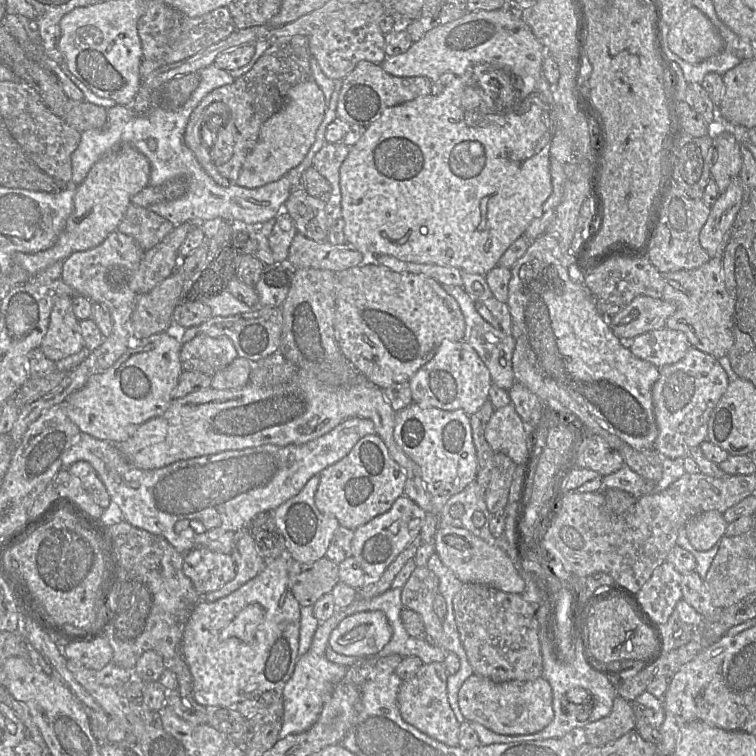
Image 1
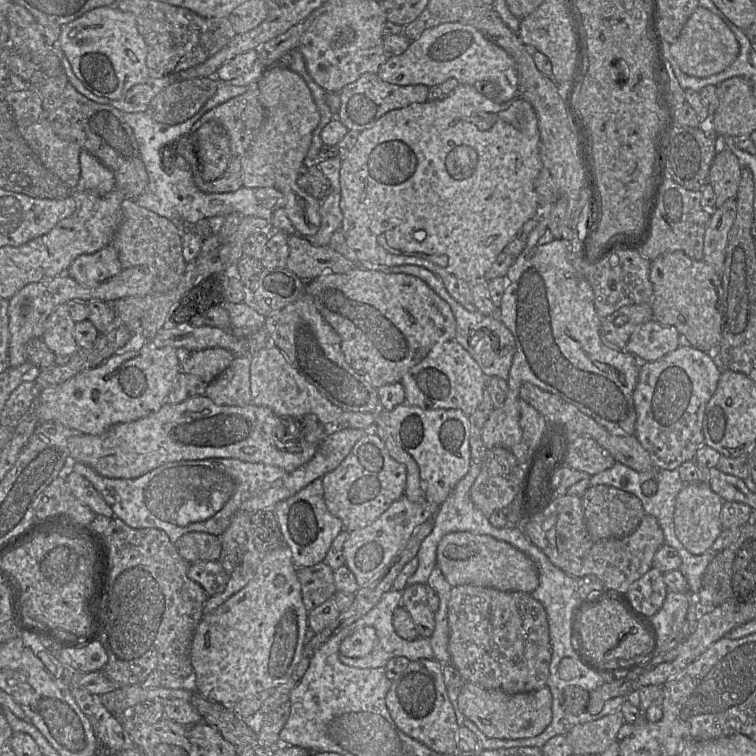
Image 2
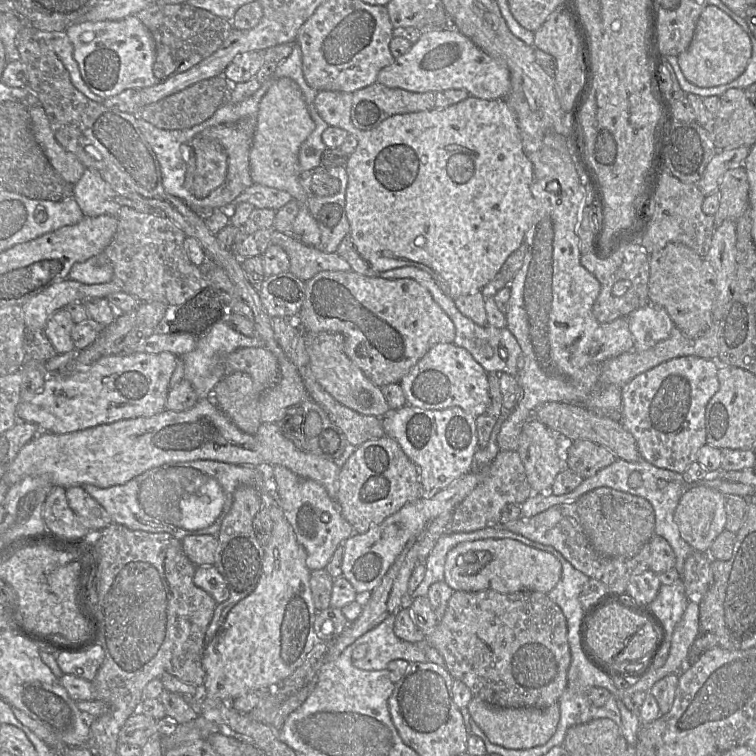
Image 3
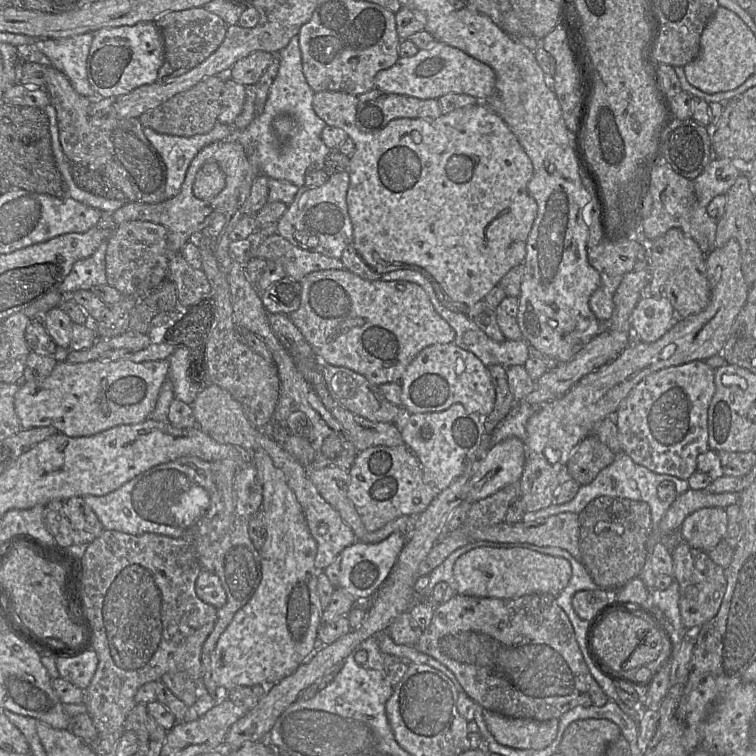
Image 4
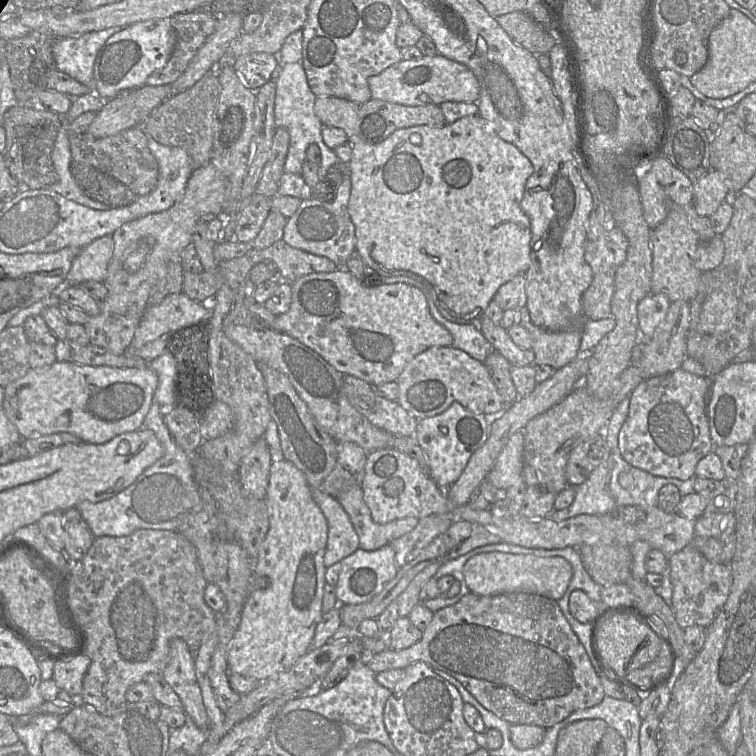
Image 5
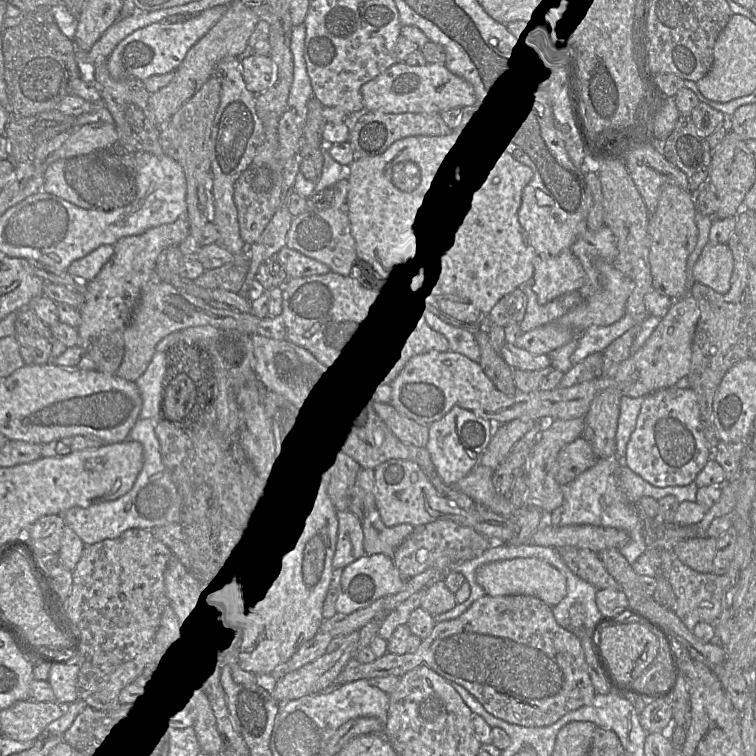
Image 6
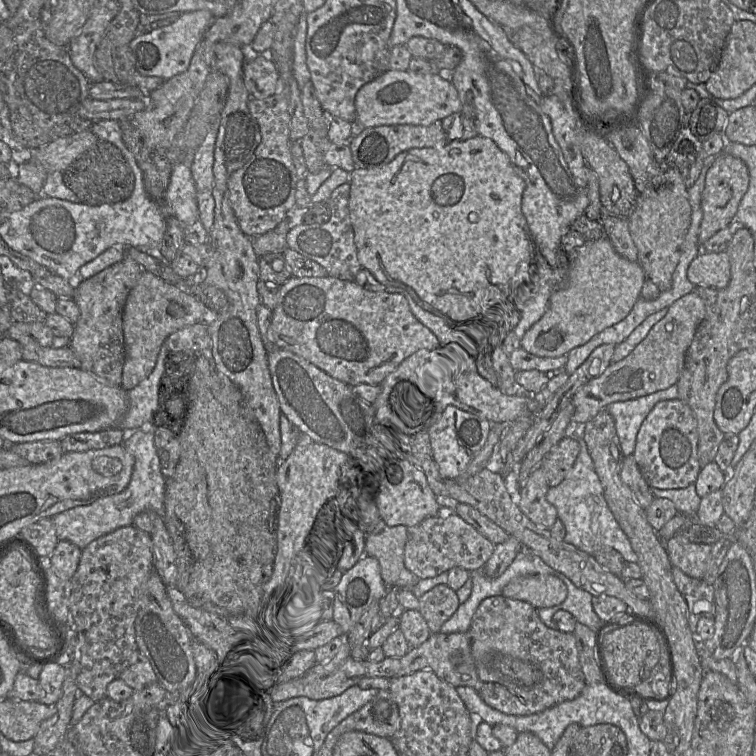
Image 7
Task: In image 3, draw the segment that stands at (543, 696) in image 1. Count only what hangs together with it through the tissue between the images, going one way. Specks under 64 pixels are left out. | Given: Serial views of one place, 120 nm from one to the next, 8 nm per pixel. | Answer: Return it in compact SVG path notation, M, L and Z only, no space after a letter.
M474 696L467 709L471 718L492 743L509 749L529 749L544 745L554 735L560 719L557 702L544 709L502 708Z

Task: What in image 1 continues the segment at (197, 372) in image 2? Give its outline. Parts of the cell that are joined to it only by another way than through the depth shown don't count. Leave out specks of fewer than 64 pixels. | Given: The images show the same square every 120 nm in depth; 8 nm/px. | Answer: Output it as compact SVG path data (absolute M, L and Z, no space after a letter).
M196 335L182 344L180 361L184 371L197 371L213 376L238 357L228 337Z

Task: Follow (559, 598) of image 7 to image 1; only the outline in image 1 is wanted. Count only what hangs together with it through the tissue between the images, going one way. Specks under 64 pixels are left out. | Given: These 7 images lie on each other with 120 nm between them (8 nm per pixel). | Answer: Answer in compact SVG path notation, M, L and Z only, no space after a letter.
M438 519L435 549L442 563L464 584L483 584L515 594L522 594L525 590L525 581L508 554L464 528L440 525Z

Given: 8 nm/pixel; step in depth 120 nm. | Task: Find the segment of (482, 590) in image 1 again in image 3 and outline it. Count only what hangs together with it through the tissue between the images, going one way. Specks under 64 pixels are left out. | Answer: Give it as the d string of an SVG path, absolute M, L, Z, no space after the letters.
M454 591L443 617L425 635L425 641L442 655L453 678L465 683L474 696L494 706L544 709L558 702L567 686L567 673L571 664L567 622L561 609L545 593Z

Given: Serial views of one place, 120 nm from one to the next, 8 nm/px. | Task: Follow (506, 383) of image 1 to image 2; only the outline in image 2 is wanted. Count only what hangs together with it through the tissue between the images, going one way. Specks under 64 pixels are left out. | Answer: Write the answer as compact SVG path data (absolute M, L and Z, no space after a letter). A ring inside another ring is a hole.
M365 265L371 266L374 269L381 270L386 273L405 273L420 278L426 282L443 300L451 307L455 316L457 327L455 340L463 346L471 356L480 365L482 371L491 378L498 376L504 380L508 380L509 372L512 366L513 357L516 353L516 341L511 331L504 325L497 315L486 316L479 311L470 312L466 310L459 302L457 302L445 288L441 277L437 276L430 270L418 265L402 265L402 266L382 266L382 265ZM487 349L495 350L495 357L490 366L486 365L483 360L483 353Z

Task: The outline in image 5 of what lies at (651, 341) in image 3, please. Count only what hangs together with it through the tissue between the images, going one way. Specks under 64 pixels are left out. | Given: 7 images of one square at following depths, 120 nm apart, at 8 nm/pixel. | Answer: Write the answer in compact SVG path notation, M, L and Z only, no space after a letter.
M650 293L639 302L637 316L640 339L649 339L653 336L658 325L664 320L670 305L670 300L663 293Z

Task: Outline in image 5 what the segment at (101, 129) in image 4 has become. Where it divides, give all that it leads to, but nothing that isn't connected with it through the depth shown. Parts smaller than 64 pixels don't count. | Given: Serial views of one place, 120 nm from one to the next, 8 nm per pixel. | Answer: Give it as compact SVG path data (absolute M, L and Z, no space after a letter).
M138 126L104 138L96 138L89 132L69 134L72 160L115 178L131 189L137 197L152 192L159 179L159 165L148 147L147 139L147 134Z

